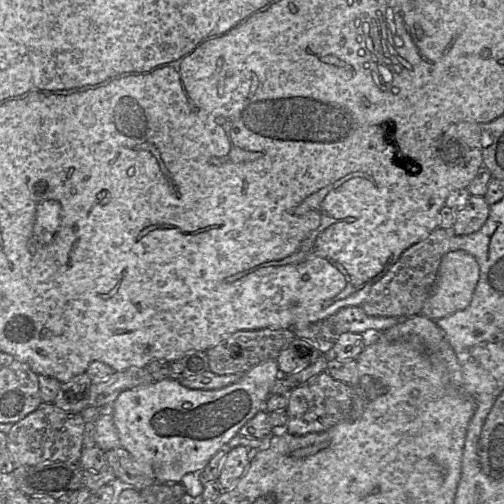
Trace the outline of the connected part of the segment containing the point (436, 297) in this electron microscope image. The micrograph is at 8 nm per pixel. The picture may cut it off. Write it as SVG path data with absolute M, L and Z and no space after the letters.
M463 250L443 255L436 282L426 299L421 315L439 320L465 309L471 302L480 269L475 258Z

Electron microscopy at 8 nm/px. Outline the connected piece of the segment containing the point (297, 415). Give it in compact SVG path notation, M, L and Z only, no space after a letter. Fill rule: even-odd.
M326 371L318 374L305 384L293 388L286 396L287 423L285 431L293 436L320 433L344 420L352 407L353 389L331 377Z

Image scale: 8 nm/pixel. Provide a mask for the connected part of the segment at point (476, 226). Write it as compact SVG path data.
M470 195L467 204L457 209L456 221L451 232L454 235L477 232L488 219L489 207L484 197Z

